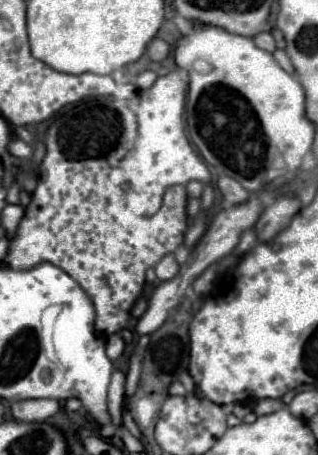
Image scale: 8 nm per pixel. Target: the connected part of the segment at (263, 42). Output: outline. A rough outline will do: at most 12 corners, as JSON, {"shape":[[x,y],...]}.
{"shape":[[258,33],[254,37],[260,49],[274,53],[272,33]]}

